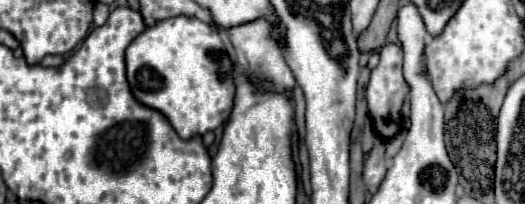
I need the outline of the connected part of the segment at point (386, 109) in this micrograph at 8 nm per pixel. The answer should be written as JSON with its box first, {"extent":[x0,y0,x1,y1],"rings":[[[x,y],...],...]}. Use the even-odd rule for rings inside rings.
{"extent":[366,42,408,140],"rings":[[[392,42],[384,44],[380,50],[380,62],[370,72],[370,82],[366,88],[366,102],[368,102],[368,112],[372,118],[374,130],[384,140],[394,138],[402,126],[402,104],[408,96],[408,82],[404,82],[404,74],[402,74],[402,56],[404,52],[400,50],[398,44],[392,44]]]}

